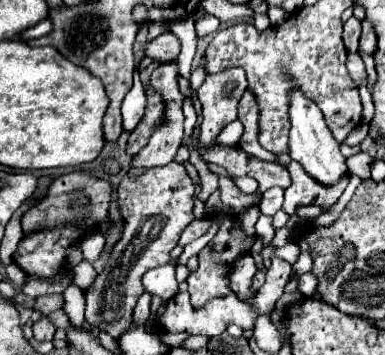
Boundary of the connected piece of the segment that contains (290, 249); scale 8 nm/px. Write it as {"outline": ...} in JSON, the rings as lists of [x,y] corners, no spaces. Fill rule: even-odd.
{"outline":[[[291,241],[291,243],[287,243],[285,247],[281,247],[281,249],[277,249],[275,251],[275,255],[279,255],[281,259],[285,259],[287,263],[295,263],[297,259],[299,259],[299,245],[295,243],[295,241]]]}

